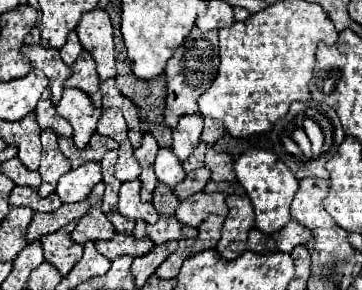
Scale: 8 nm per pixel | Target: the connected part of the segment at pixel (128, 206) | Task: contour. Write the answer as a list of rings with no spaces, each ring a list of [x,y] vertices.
[[[126,181],[120,187],[120,201],[118,201],[118,211],[120,215],[128,217],[128,219],[144,219],[146,223],[154,223],[158,219],[156,209],[152,207],[152,203],[144,203],[140,201],[140,181]]]

